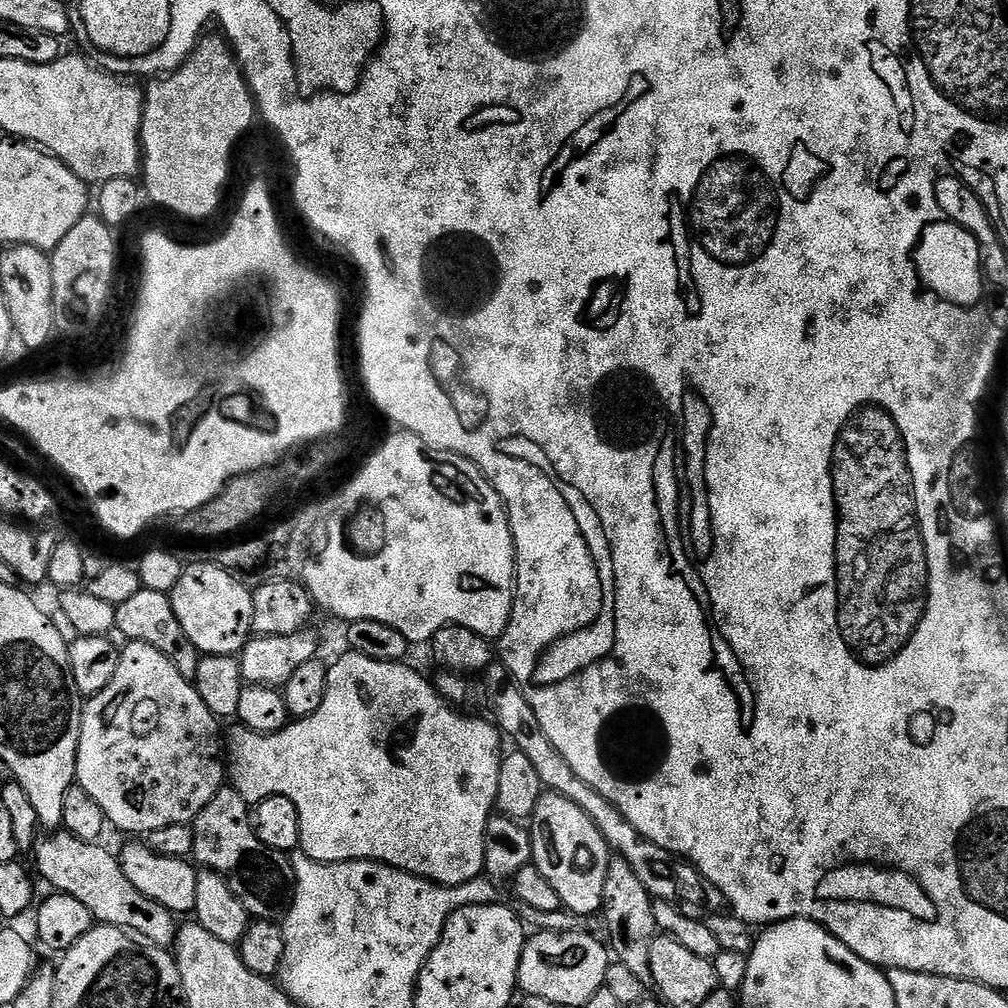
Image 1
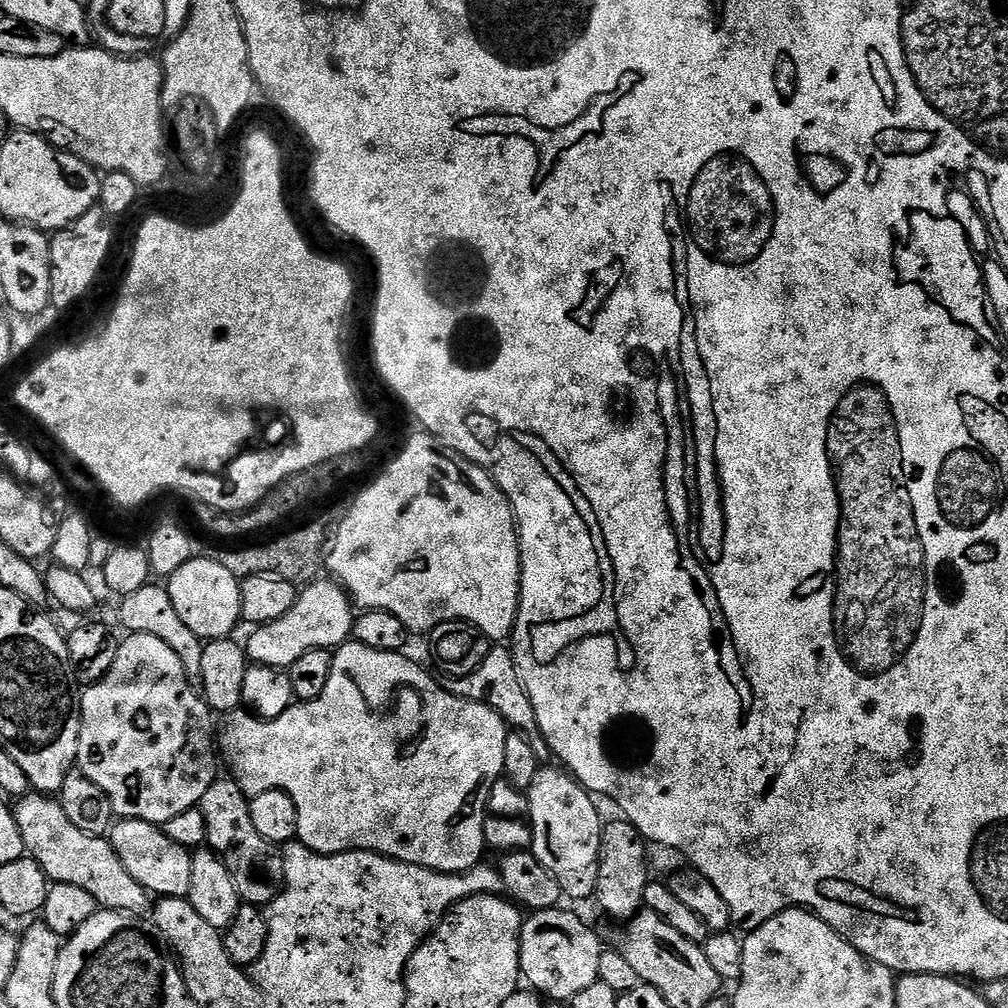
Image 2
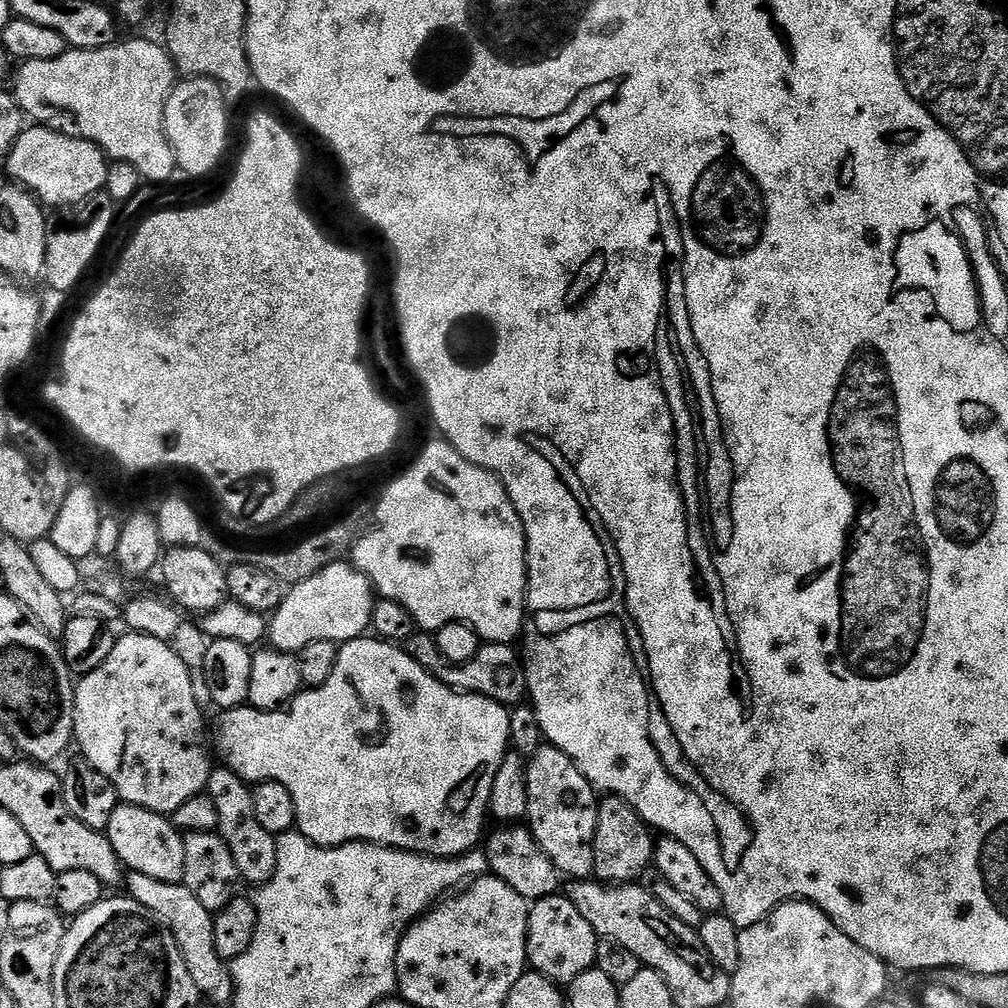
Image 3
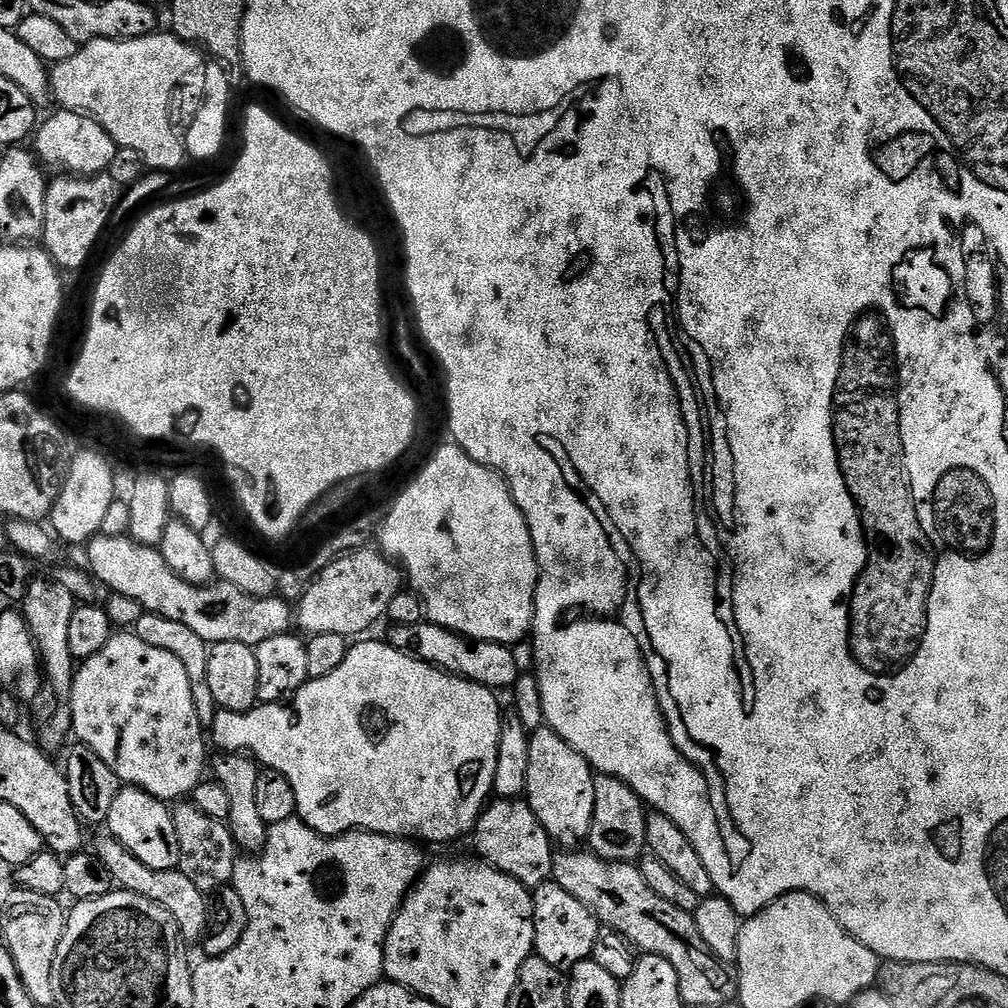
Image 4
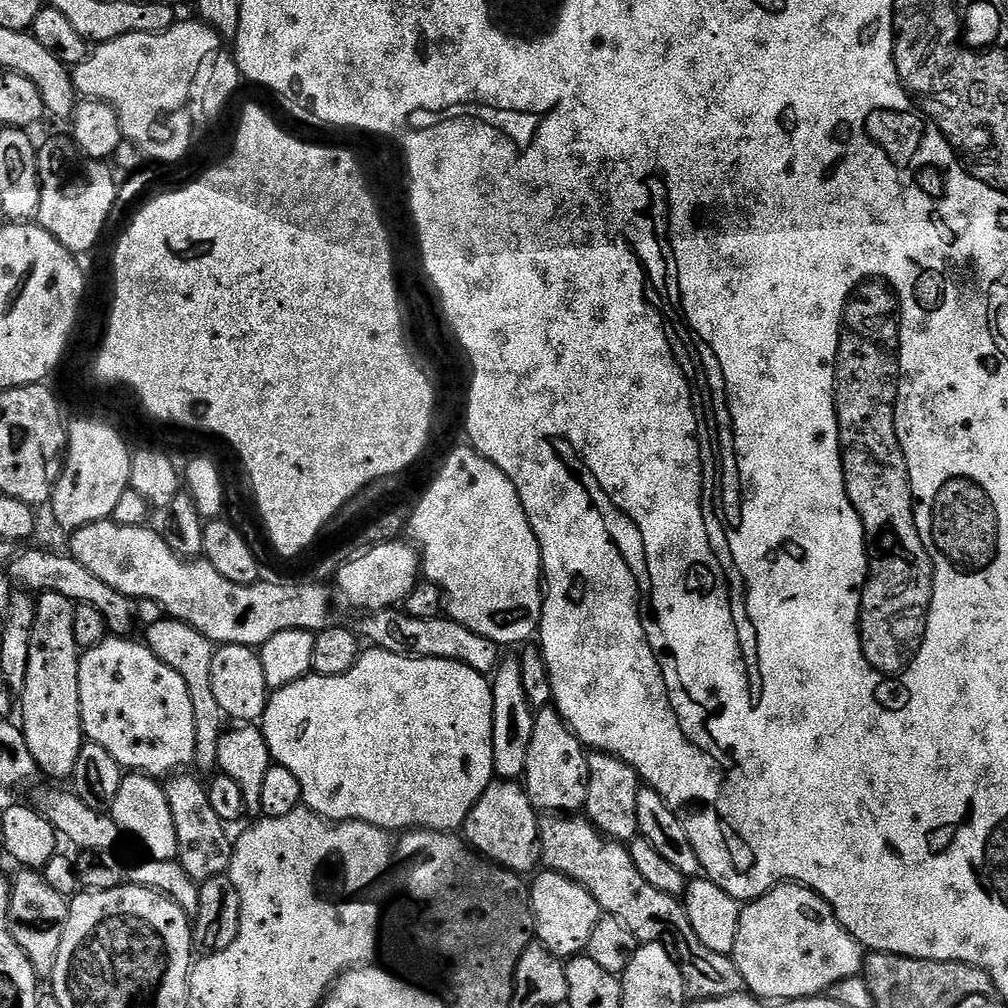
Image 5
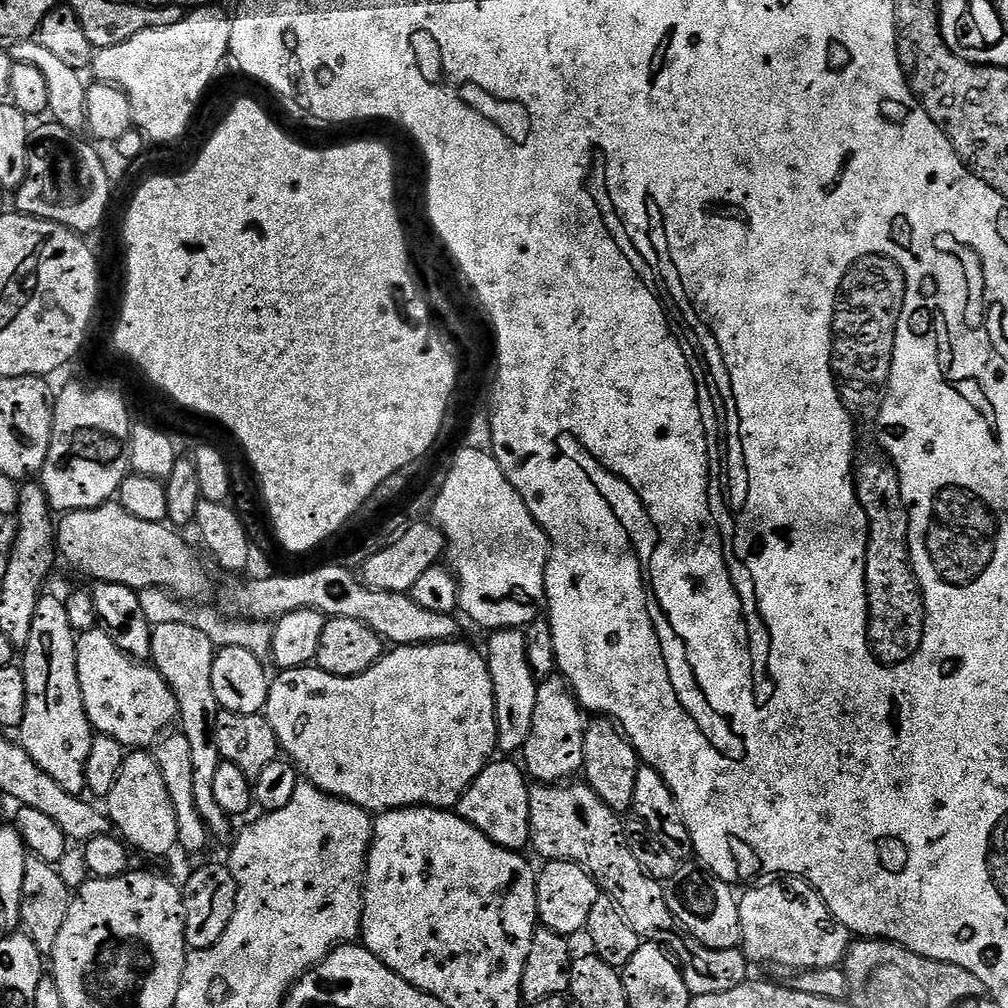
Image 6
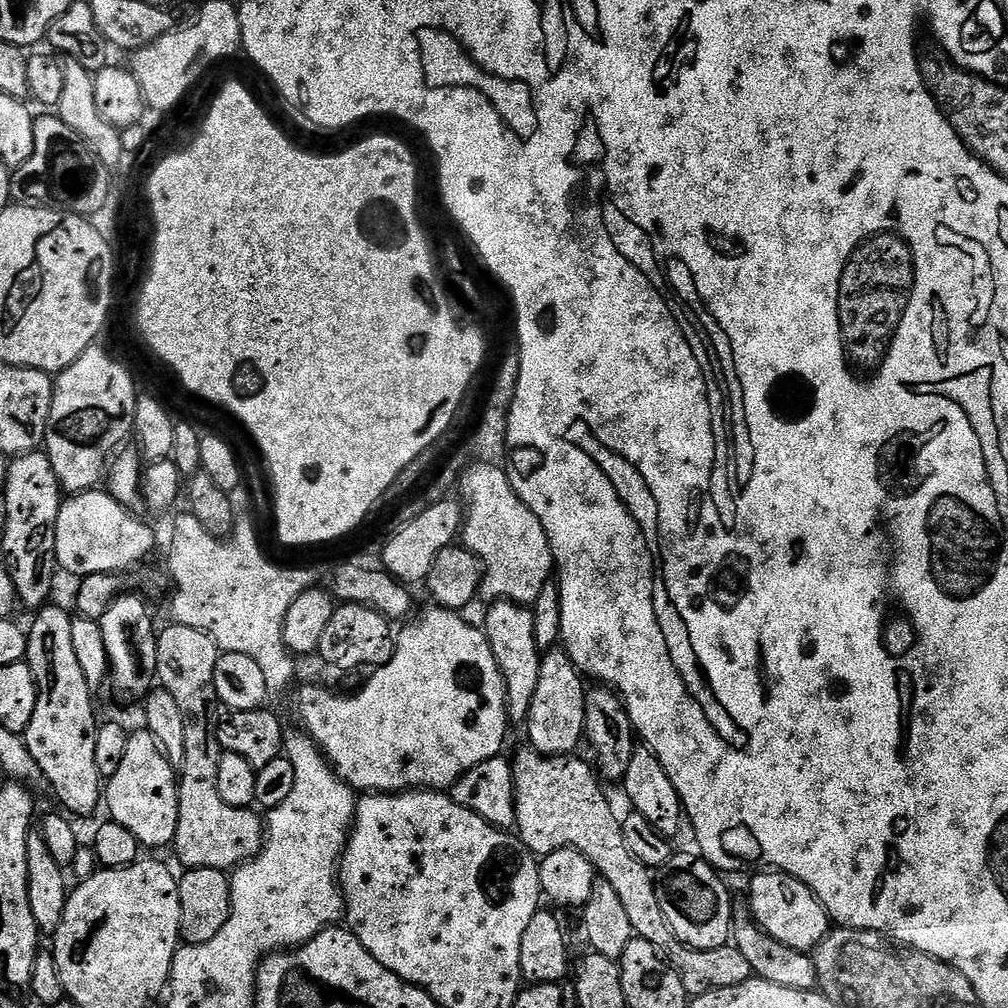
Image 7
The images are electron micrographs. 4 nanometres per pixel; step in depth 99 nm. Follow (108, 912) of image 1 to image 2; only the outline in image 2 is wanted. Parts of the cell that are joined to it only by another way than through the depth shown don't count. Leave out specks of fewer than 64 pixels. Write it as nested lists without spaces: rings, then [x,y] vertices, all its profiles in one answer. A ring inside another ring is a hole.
[[[24,794],[17,800],[20,801],[15,801],[14,811],[18,826],[22,830],[25,853],[38,862],[38,866],[45,872],[52,884],[78,886],[79,889],[86,890],[86,894],[90,894],[90,898],[94,898],[101,909],[110,912],[144,914],[149,911],[149,892],[141,884],[134,882],[134,878],[130,878],[130,870],[126,870],[126,866],[122,866],[118,854],[104,836],[91,836],[86,834],[86,830],[78,830],[78,826],[74,826],[74,822],[70,822],[70,818],[66,818],[66,810],[62,810],[59,799],[53,798],[51,795]]]

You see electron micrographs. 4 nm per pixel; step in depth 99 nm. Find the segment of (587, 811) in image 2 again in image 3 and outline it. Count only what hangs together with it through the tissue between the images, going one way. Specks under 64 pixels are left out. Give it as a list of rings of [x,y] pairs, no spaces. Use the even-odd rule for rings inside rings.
[[[545,743],[526,764],[526,794],[530,794],[530,806],[526,817],[527,827],[532,836],[542,846],[546,858],[554,862],[557,872],[569,881],[589,879],[595,873],[596,859],[594,858],[594,834],[598,826],[598,793],[591,782],[578,770],[578,766],[562,750],[553,744]]]

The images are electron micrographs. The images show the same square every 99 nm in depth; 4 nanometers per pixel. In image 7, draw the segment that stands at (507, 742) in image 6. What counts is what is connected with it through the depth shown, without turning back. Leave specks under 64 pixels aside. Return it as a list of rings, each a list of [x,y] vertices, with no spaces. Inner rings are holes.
[[[497,600],[487,605],[482,627],[494,650],[498,670],[504,679],[508,718],[513,725],[523,725],[530,714],[530,702],[534,702],[534,689],[538,687],[538,670],[542,650],[534,642],[534,618],[531,607],[515,604],[513,600]]]

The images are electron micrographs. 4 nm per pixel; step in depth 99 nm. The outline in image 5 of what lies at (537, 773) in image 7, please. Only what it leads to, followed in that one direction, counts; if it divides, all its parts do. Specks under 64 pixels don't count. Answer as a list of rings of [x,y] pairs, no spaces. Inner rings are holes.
[[[548,814],[540,822],[540,854],[543,863],[551,871],[561,872],[577,880],[598,902],[601,913],[616,916],[635,934],[637,941],[645,944],[663,942],[670,946],[684,975],[684,987],[689,997],[697,1000],[713,1000],[723,996],[737,995],[744,988],[744,979],[731,955],[723,956],[707,946],[702,946],[698,934],[694,934],[694,926],[690,926],[690,918],[686,914],[683,903],[677,897],[666,894],[662,890],[654,890],[642,874],[638,874],[638,866],[634,866],[634,858],[630,858],[627,847],[621,841],[609,840],[604,833],[592,824],[584,814]]]

